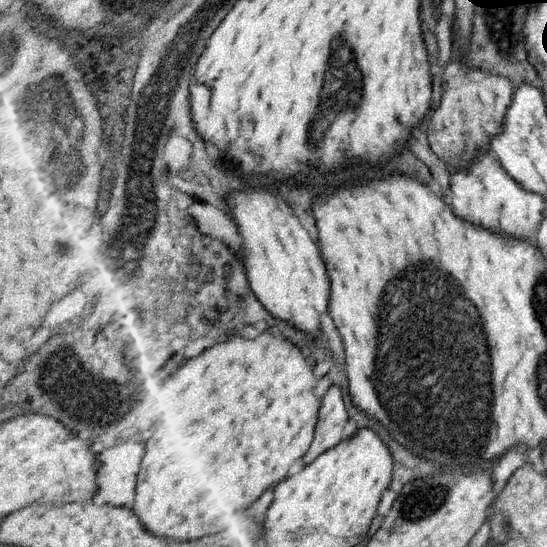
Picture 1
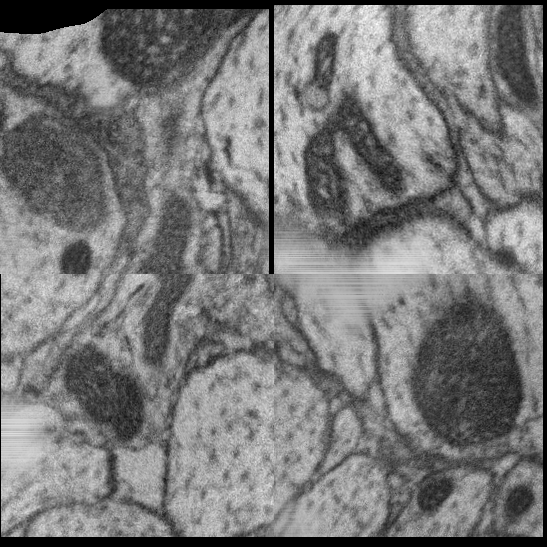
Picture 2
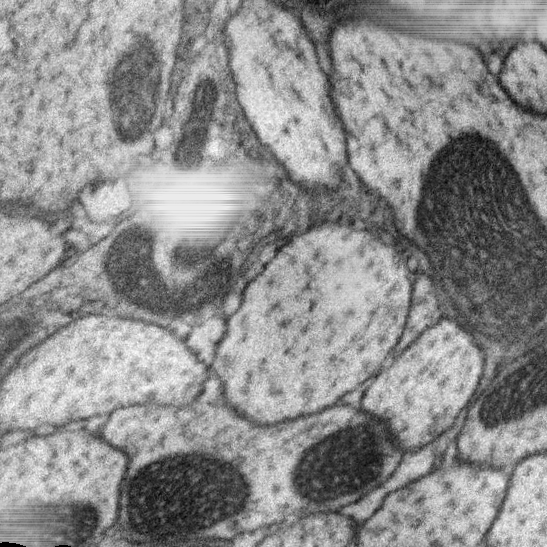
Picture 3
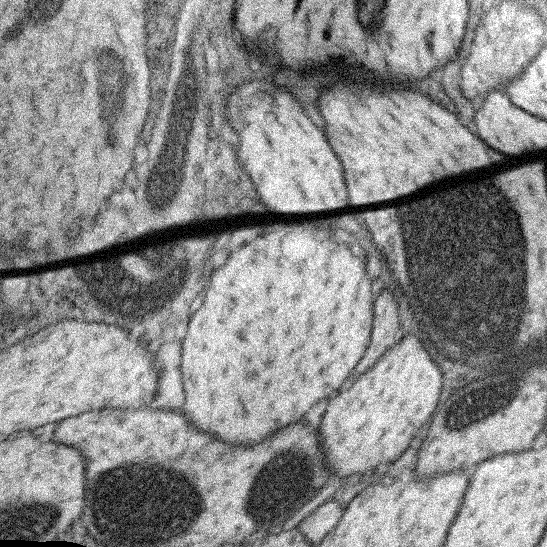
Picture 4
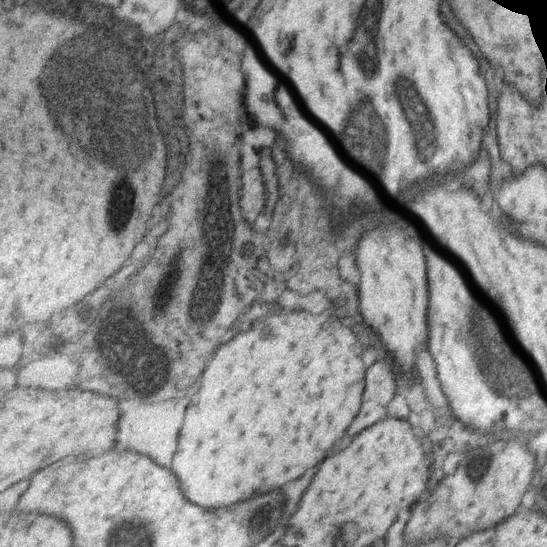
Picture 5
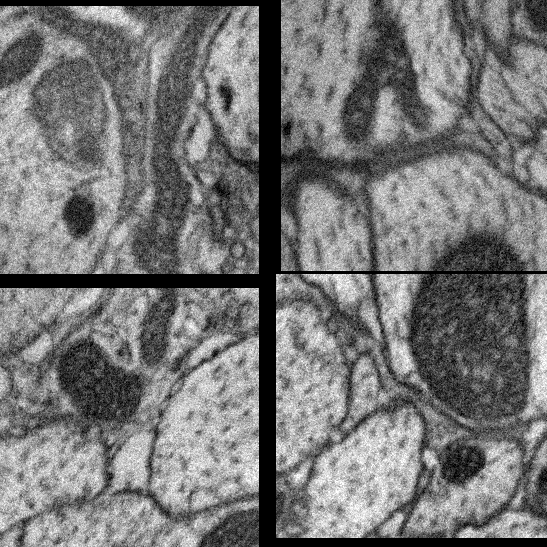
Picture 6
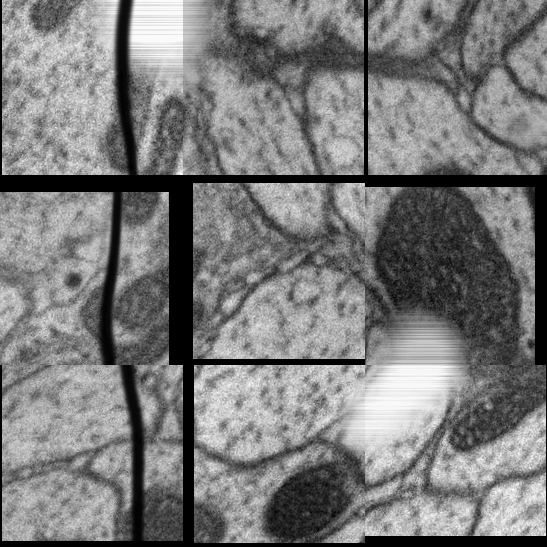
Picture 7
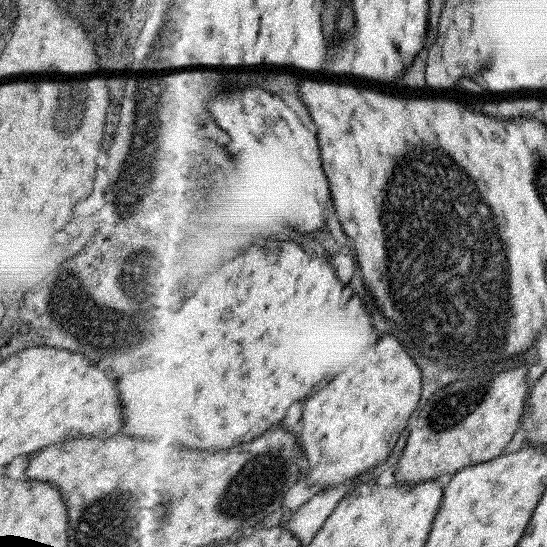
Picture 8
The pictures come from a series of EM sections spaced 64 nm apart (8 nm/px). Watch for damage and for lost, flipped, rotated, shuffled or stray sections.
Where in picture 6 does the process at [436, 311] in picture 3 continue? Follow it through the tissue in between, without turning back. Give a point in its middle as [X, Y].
[366, 382]

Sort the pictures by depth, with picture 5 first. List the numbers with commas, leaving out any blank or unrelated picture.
5, 2, 6, 1, 8, 4, 7, 3

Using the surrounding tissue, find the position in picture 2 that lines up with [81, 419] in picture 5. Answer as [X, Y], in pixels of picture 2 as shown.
[64, 472]

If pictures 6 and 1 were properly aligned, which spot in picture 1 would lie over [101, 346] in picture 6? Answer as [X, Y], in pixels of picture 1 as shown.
[83, 361]

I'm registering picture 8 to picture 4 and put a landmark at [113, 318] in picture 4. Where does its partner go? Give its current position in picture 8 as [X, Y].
[87, 341]

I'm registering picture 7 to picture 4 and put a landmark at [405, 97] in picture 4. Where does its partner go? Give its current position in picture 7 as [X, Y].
[404, 96]

